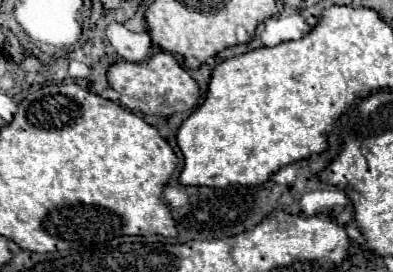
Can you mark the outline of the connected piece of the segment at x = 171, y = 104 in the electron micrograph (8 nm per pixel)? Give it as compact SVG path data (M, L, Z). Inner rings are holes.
M168 52L154 54L150 60L140 64L124 60L116 62L108 70L108 82L116 92L122 94L122 106L152 116L172 116L176 112L192 110L200 98L200 88L196 80Z

